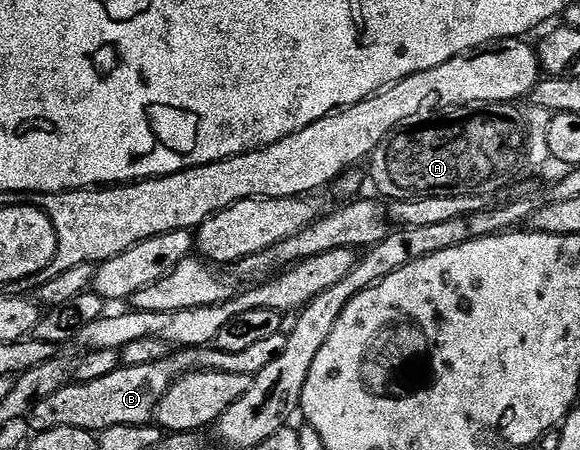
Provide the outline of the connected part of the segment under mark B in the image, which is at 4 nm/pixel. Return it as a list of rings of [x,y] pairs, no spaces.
[[[281,332],[261,340],[259,344],[253,344],[251,348],[245,348],[242,352],[222,352],[215,348],[180,348],[154,364],[121,365],[120,369],[110,372],[110,376],[102,376],[102,380],[76,380],[63,386],[58,392],[41,398],[26,422],[33,426],[36,434],[44,434],[54,428],[82,428],[99,432],[114,428],[114,424],[146,426],[155,419],[156,409],[164,393],[182,375],[193,374],[195,370],[213,370],[255,376],[286,352],[287,343],[287,333]]]

